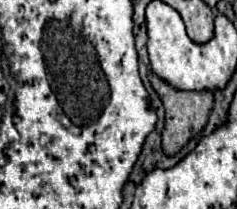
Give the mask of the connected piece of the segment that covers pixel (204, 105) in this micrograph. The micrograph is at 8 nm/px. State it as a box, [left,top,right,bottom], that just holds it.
[150,74,212,156]

